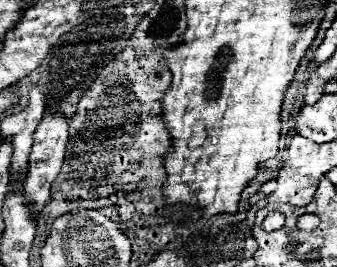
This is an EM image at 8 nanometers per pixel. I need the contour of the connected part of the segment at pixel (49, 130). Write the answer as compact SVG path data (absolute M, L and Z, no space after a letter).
M46 111L38 129L36 129L36 135L34 135L30 167L28 167L28 175L26 175L26 183L24 183L26 201L30 201L34 205L36 213L42 211L42 207L50 201L50 185L62 167L68 137L70 137L68 135L68 119L64 119L64 115L56 115L56 111Z

